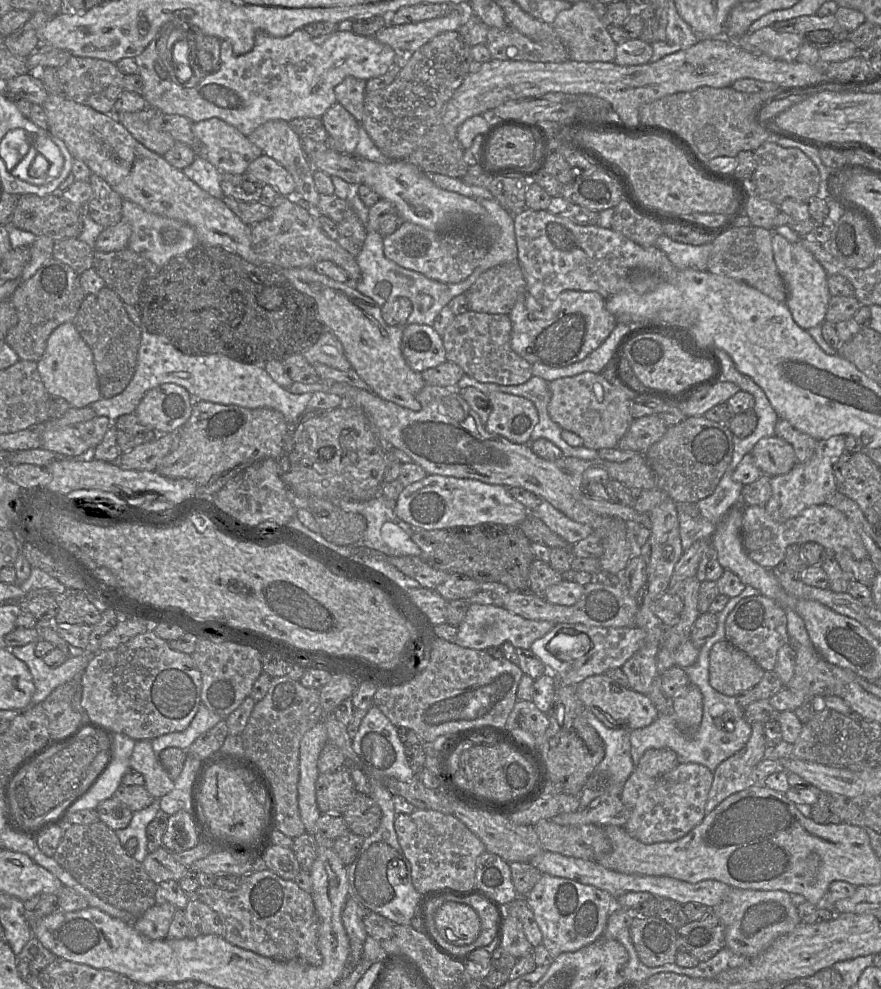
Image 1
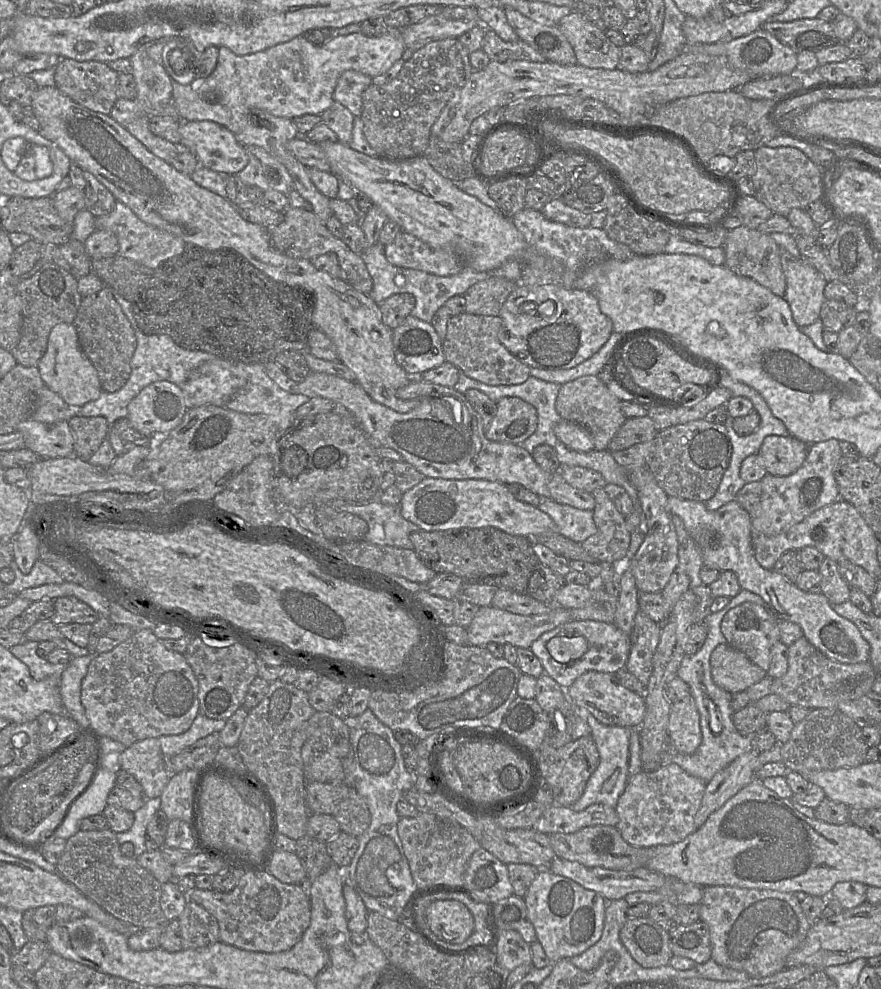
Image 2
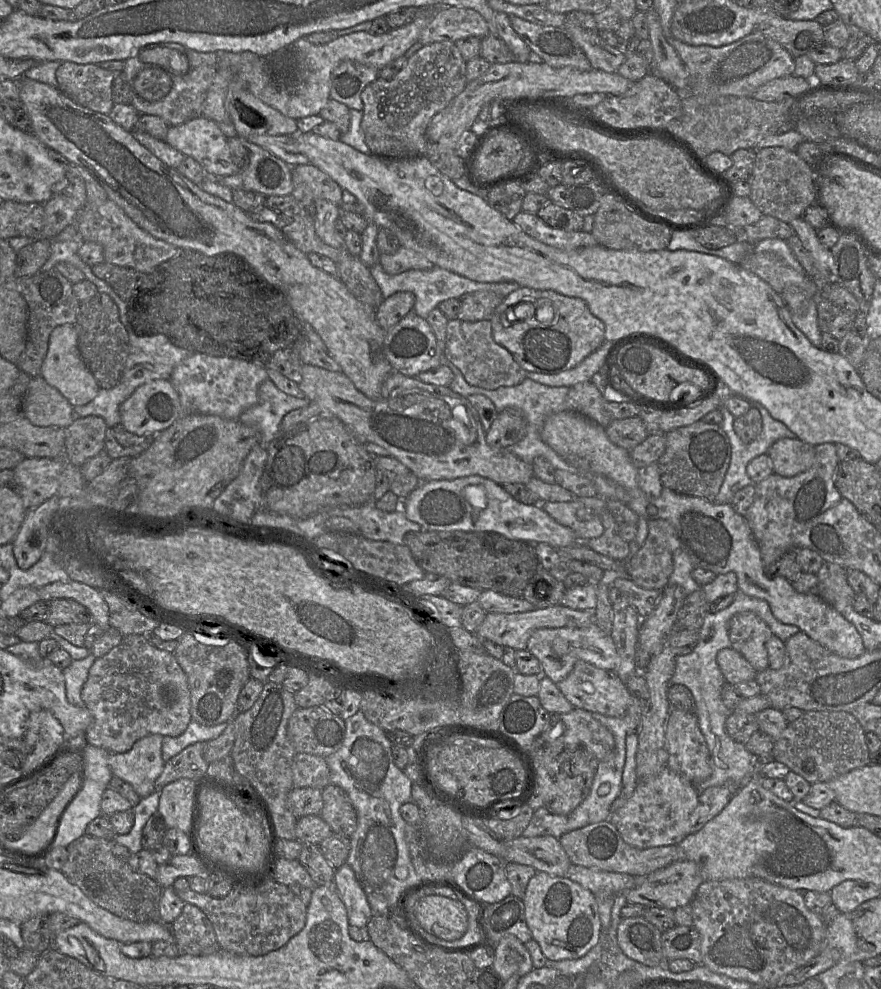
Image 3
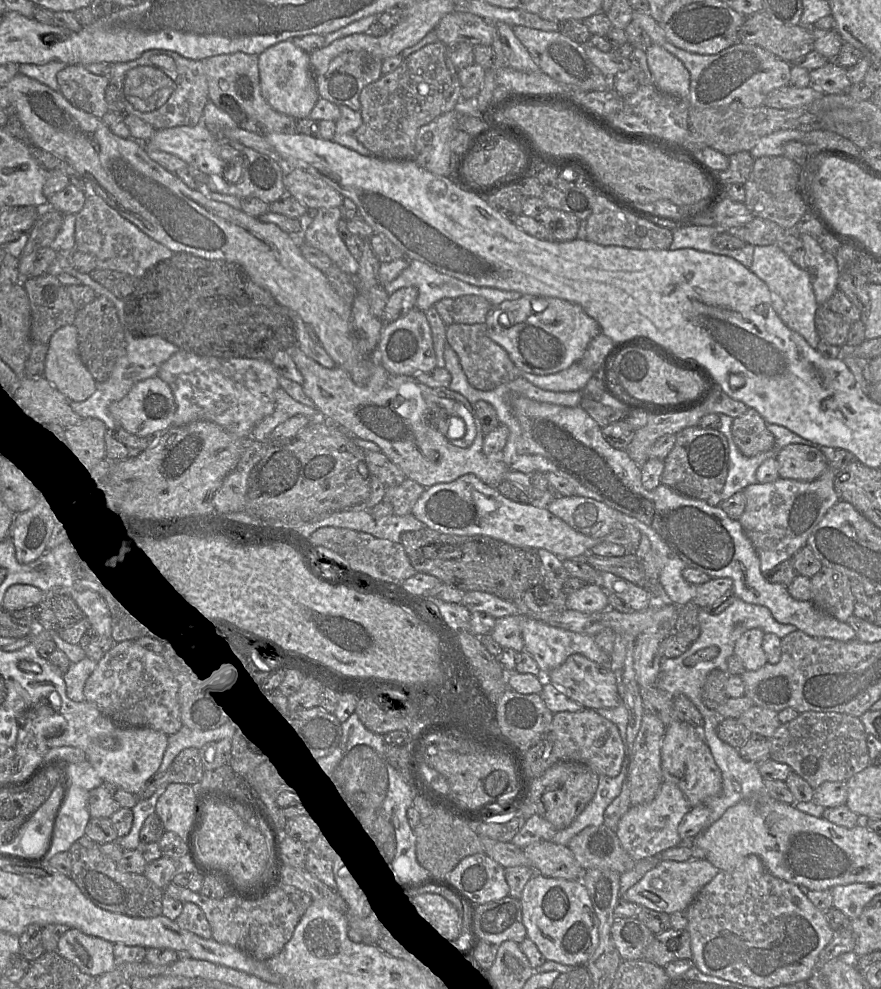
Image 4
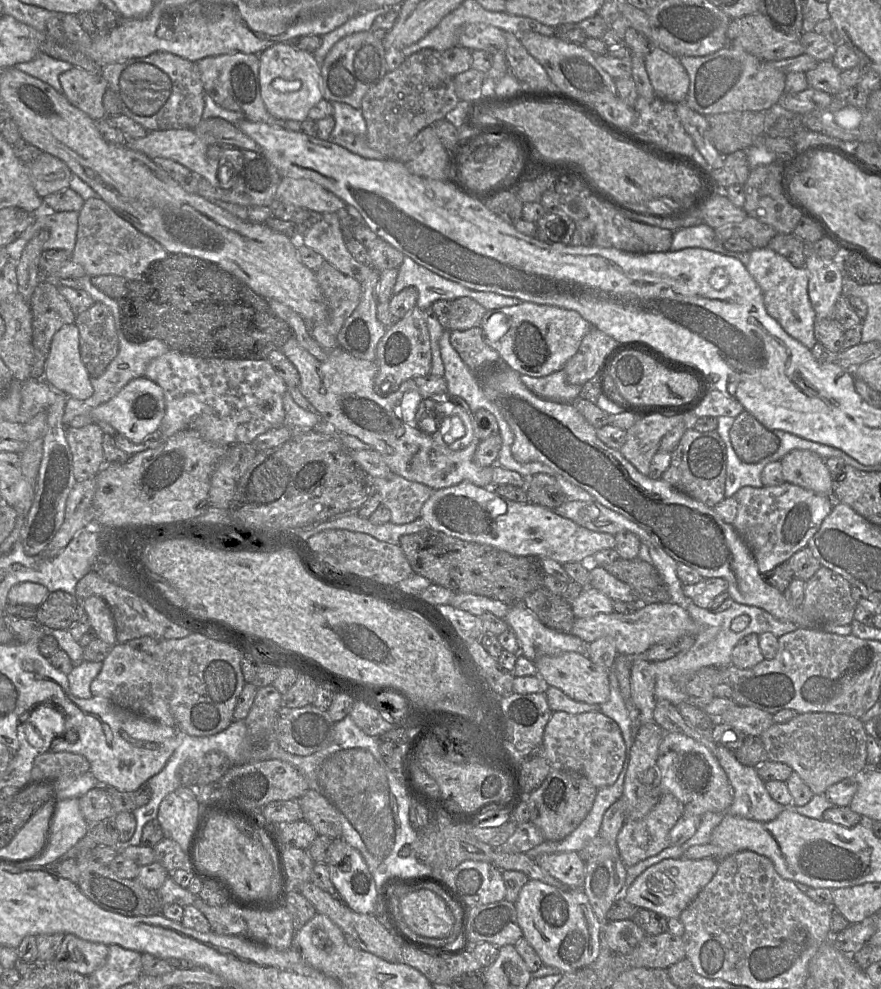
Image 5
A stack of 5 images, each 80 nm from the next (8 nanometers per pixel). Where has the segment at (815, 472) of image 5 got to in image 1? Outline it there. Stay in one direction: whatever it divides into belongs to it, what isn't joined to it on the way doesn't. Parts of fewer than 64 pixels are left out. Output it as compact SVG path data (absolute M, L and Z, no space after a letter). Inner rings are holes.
M777 436L760 439L751 455L762 475L769 477L787 474L797 464L792 445Z

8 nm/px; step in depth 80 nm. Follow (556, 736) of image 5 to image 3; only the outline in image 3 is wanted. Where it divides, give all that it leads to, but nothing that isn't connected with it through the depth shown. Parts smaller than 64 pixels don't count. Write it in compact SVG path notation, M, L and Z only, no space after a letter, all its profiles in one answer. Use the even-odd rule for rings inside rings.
M581 708L560 714L565 725L564 749L582 748L601 761L613 753L615 740L610 730Z

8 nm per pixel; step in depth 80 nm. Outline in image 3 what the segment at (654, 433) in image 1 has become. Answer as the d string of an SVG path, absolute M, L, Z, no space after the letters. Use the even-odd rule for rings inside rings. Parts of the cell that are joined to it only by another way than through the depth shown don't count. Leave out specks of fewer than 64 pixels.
M639 416L614 419L605 428L605 432L613 444L629 451L642 443L650 435L646 425Z

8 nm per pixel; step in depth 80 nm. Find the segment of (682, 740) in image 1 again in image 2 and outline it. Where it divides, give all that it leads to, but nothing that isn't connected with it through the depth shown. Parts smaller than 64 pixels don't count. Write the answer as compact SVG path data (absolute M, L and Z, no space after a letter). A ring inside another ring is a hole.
M741 590L735 597L730 599L728 605L722 610L709 614L705 620L708 627L708 634L703 646L693 655L684 656L676 675L686 682L691 689L698 712L700 714L700 728L702 742L698 749L690 755L681 754L668 745L666 750L666 762L679 765L689 775L697 777L707 784L716 773L728 766L737 757L750 751L753 748L752 736L741 735L733 724L733 714L731 707L732 694L718 687L712 679L710 657L713 650L720 644L727 643L721 632L721 622L723 617L734 607L745 602L752 602L768 608L763 599L747 590Z

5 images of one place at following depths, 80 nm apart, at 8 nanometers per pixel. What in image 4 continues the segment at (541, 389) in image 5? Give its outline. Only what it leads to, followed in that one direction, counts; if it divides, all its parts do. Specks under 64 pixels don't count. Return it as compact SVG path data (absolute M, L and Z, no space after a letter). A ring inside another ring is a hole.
M580 362L572 364L569 368L550 375L535 375L522 372L521 377L543 390L553 392L583 391L589 379L593 376L591 372L582 367Z

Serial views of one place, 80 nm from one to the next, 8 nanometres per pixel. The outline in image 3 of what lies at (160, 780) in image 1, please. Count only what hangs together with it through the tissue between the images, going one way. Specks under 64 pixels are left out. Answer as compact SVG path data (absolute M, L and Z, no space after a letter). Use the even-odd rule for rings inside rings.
M151 734L137 740L127 752L109 753L112 775L129 783L141 798L155 791L155 781L164 769L163 737Z

